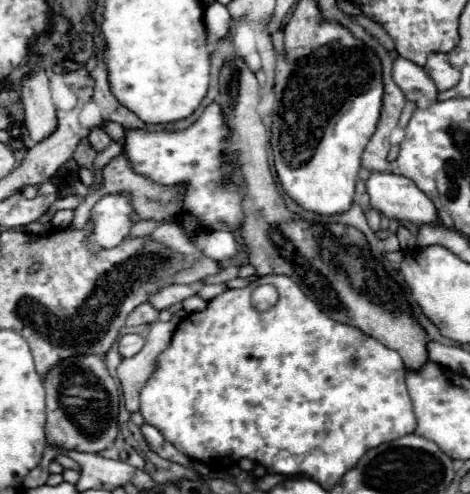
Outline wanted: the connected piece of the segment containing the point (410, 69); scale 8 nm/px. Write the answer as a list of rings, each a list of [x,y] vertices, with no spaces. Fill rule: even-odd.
[[[396,58],[392,76],[394,82],[400,86],[400,90],[404,92],[404,96],[412,102],[420,98],[430,98],[430,100],[438,98],[438,88],[436,84],[432,84],[432,80],[428,80],[428,72],[424,72],[422,66],[412,64],[410,60]]]

